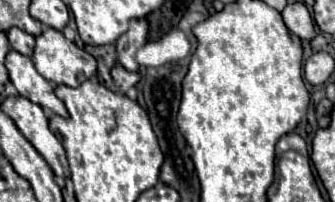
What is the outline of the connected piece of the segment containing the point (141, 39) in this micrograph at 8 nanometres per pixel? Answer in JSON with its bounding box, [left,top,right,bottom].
[116,19,148,71]

